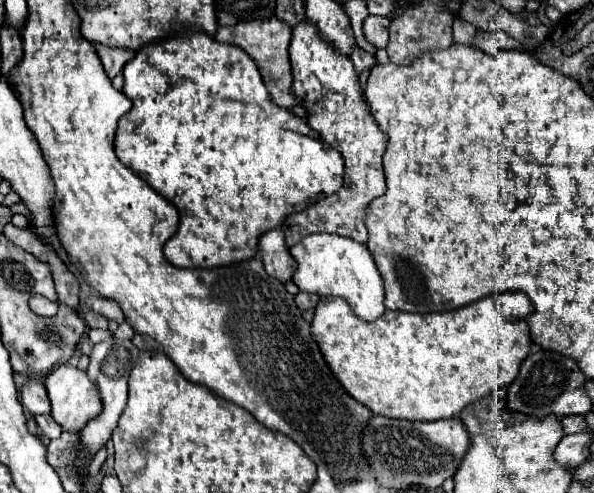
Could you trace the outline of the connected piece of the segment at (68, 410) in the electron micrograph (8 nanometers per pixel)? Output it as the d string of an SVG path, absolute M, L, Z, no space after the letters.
M58 365L46 379L46 391L52 403L52 419L62 427L62 431L84 429L90 419L96 419L102 413L102 399L98 387L88 379L86 371L74 365Z

